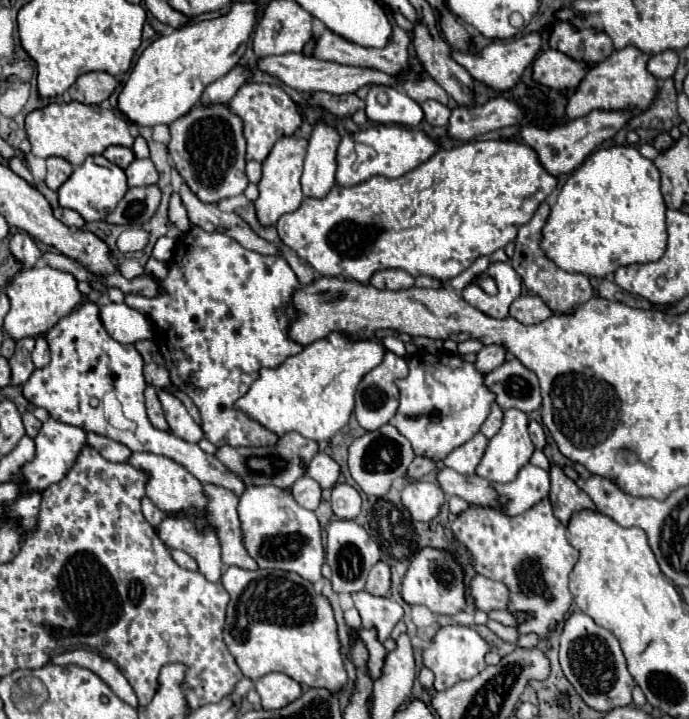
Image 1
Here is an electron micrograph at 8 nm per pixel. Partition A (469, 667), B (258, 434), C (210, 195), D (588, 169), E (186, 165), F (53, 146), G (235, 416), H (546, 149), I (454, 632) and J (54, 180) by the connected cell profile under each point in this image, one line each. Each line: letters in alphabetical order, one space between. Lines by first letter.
A I
B G
C E
D
F
H
J

